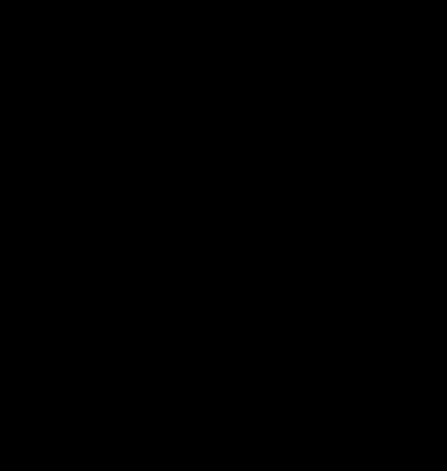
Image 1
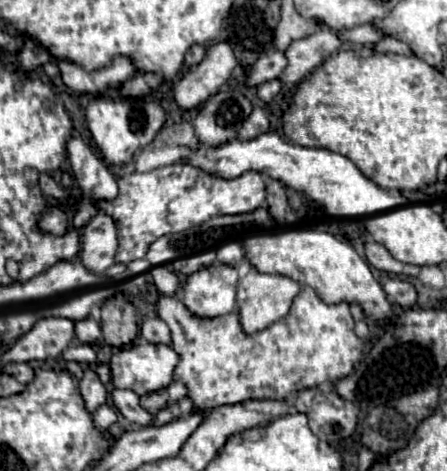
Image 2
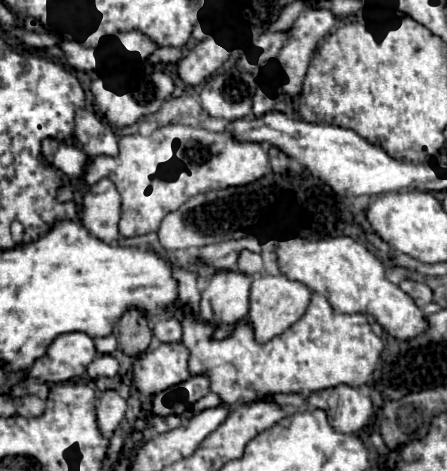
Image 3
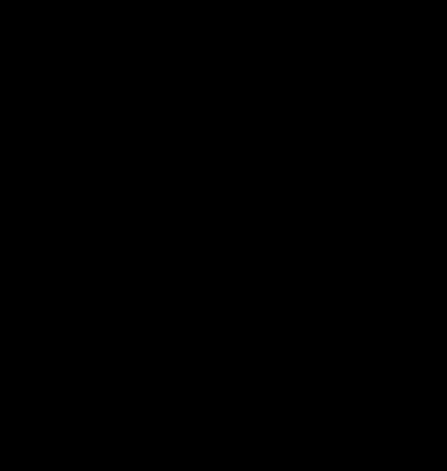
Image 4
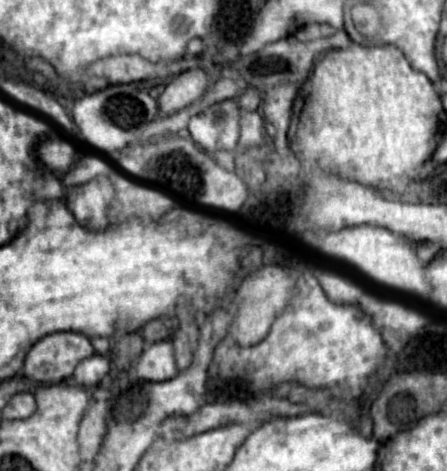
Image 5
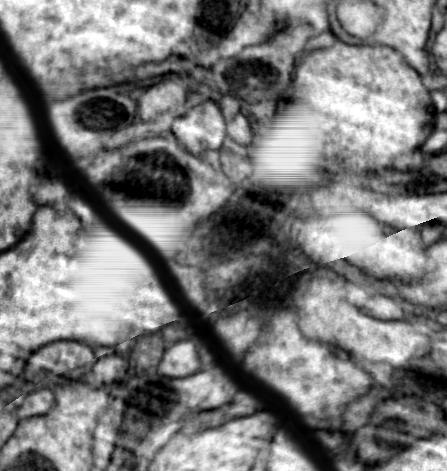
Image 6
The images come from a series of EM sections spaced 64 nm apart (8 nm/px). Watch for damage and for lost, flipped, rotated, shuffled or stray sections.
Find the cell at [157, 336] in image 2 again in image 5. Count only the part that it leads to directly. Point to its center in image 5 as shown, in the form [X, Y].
[154, 332]

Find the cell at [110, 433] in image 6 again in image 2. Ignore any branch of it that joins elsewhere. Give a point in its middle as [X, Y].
[94, 393]

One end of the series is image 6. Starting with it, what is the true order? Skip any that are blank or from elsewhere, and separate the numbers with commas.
6, 5, 3, 2

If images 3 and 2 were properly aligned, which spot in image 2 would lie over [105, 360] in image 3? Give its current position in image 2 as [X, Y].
[85, 350]

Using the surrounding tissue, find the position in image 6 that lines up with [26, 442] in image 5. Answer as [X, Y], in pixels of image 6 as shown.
[44, 439]

